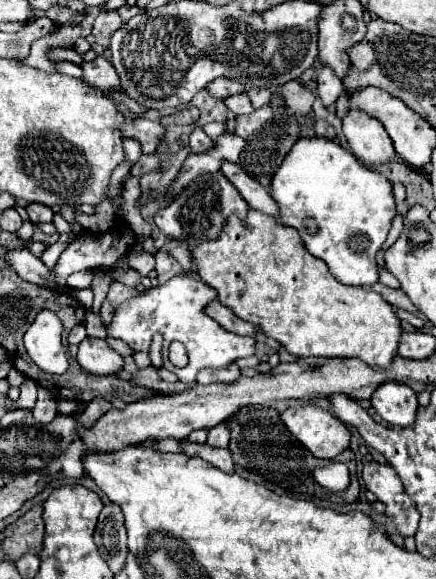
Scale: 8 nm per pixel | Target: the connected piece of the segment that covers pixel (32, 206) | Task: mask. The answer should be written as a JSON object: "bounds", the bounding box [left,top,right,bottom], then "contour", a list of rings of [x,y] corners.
{"bounds":[26,203,54,223],"contour":[[[28,203],[26,213],[28,213],[32,223],[50,223],[54,217],[52,209],[48,205],[42,205],[42,203]]]}

